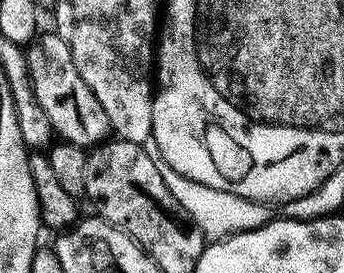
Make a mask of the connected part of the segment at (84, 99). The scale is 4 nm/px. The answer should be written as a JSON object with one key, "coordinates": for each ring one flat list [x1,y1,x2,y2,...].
{"coordinates":[[48,31,44,37,36,36,26,46,25,56,37,103,41,103,41,111,49,115,52,130,62,140,74,145,94,147,100,144,111,133,111,121,105,115,105,107,97,103,97,95,89,91,89,83,81,79,65,39,61,39,54,31]]}

